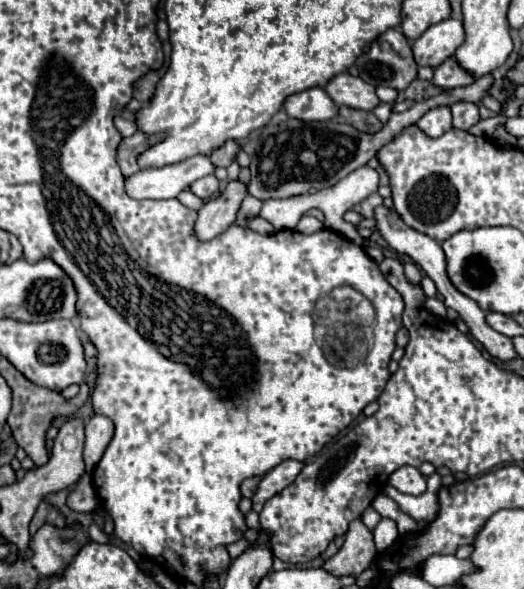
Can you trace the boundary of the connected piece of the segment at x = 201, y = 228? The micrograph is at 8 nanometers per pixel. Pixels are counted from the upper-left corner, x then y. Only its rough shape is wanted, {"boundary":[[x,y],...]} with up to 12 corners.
{"boundary":[[234,180],[198,210],[194,236],[208,242],[228,230],[246,186]]}

